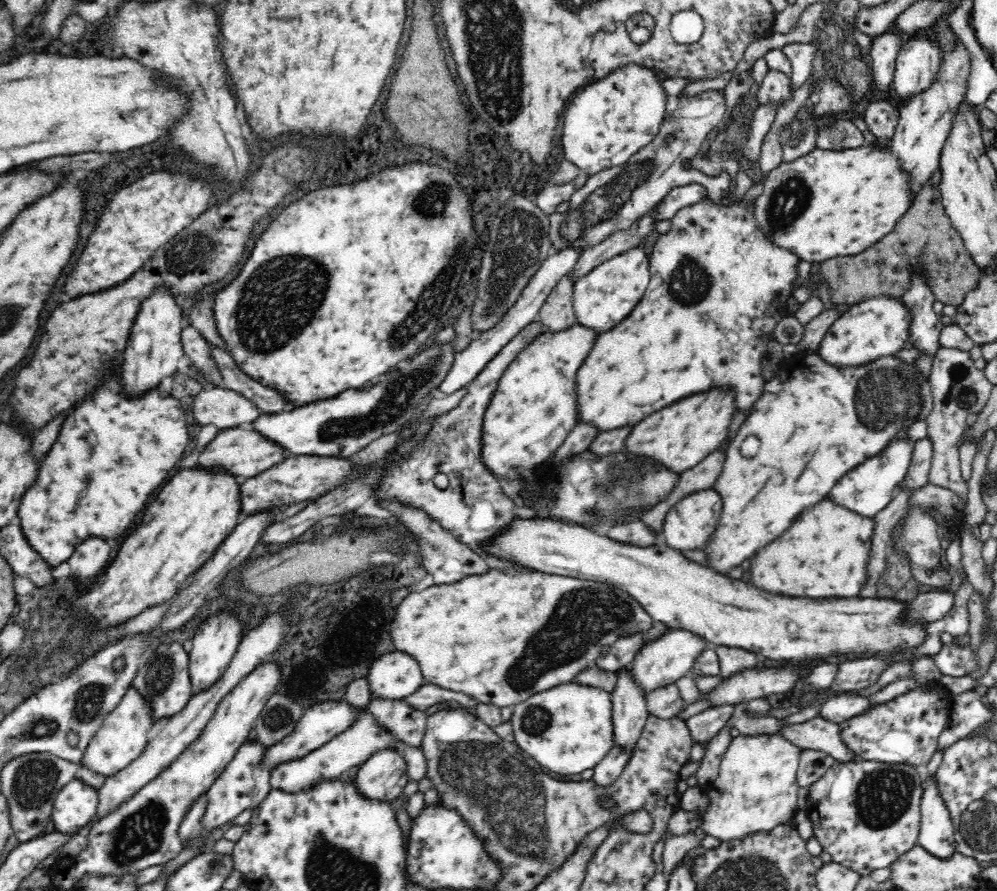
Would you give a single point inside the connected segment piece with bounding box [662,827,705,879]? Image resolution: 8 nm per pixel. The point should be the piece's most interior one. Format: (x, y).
(675, 847)

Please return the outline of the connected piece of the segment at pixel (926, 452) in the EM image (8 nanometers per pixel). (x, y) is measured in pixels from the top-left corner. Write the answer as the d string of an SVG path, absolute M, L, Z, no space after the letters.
M928 437L914 446L908 472L899 485L899 489L912 492L926 486L932 462L932 447L932 442Z

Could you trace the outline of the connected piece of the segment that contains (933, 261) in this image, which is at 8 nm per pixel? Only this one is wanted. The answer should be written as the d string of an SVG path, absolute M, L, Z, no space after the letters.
M928 183L918 194L914 206L898 219L894 230L883 237L877 244L870 246L860 254L854 256L836 257L820 263L819 280L815 286L826 283L830 291L832 305L856 305L872 298L900 299L911 285L914 275L924 273L935 301L944 305L958 307L965 300L970 291L974 290L981 268L974 262L971 254L966 250L960 234L952 227L949 216L941 204L939 188L933 188Z

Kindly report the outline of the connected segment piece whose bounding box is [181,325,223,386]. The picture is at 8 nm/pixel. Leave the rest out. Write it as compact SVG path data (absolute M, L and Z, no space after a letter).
M185 326L181 332L181 343L183 352L188 354L192 366L201 374L207 386L217 386L223 381L216 360L211 355L211 345L192 326Z

